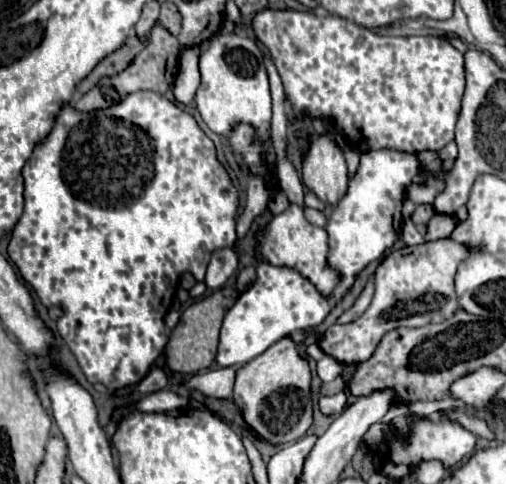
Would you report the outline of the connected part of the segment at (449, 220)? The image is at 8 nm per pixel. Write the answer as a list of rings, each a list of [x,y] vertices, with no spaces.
[[[435,212],[433,218],[427,222],[427,234],[425,240],[437,240],[437,238],[445,238],[453,232],[453,228],[457,226],[457,216],[453,214],[439,214]]]

